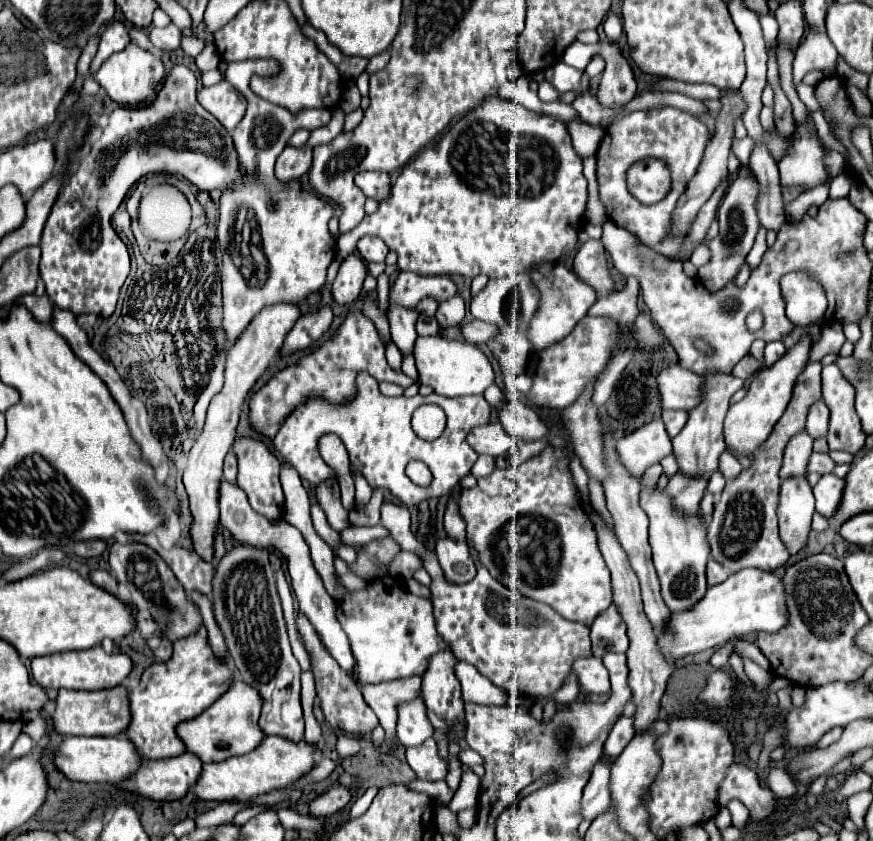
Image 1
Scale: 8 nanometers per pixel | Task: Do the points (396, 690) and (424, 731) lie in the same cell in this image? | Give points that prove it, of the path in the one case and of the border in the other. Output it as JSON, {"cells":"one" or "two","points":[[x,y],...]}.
{"cells":"two","points":[[398,738],[396,736],[396,720],[398,718],[399,705],[402,705],[407,701],[412,701],[413,699],[422,696]]}

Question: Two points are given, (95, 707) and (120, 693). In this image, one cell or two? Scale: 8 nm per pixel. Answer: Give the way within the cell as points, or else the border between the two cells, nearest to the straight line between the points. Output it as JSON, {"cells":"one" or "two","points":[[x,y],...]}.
{"cells":"one","points":[[104,693]]}

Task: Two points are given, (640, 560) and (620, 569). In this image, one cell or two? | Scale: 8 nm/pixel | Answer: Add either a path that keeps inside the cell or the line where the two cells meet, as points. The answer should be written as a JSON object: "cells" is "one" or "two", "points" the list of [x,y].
{"cells":"two","points":[[614,532],[623,551],[627,554],[627,559],[635,575],[639,578],[645,613],[653,624],[654,632],[658,634]]}

